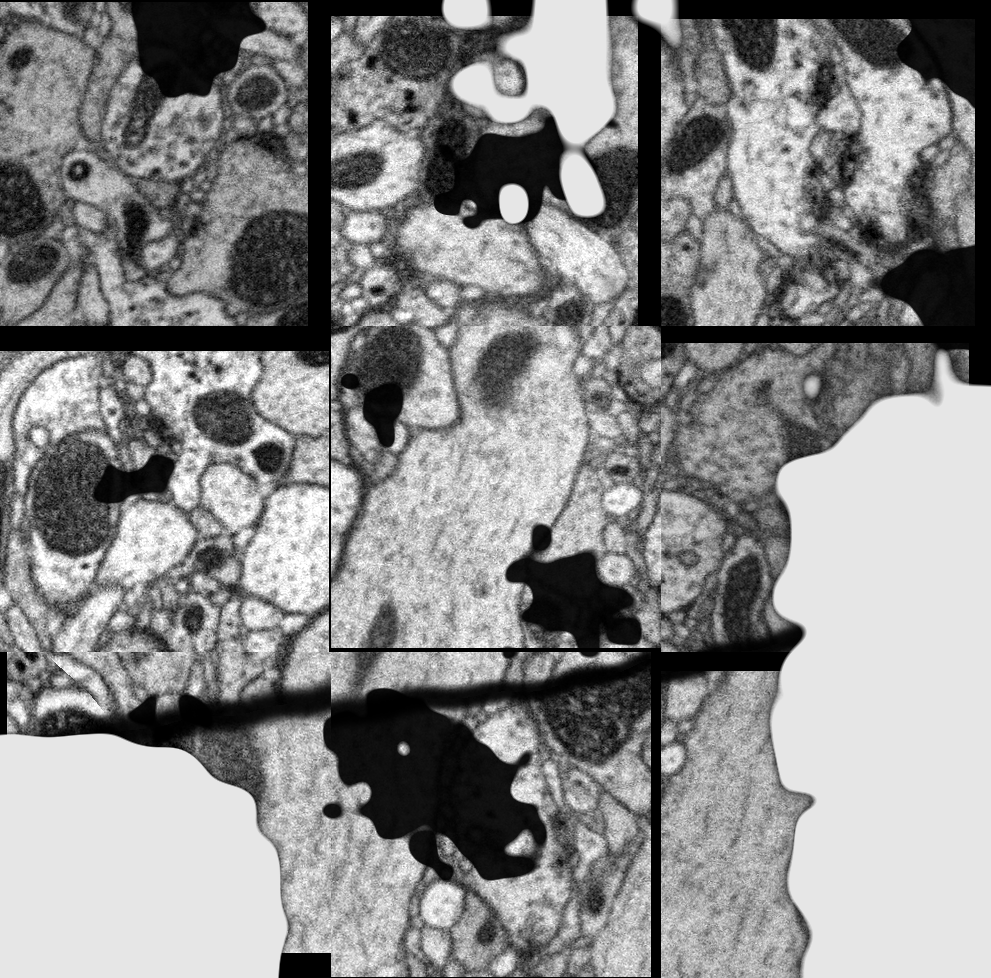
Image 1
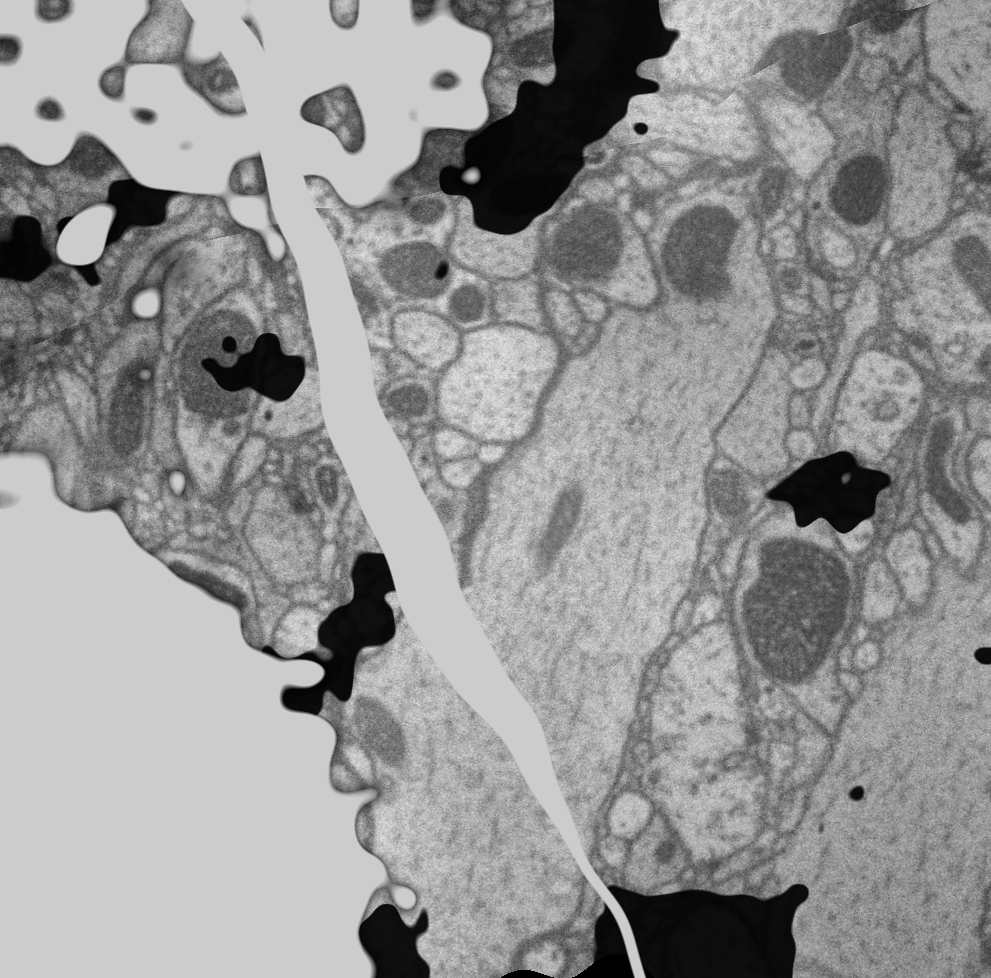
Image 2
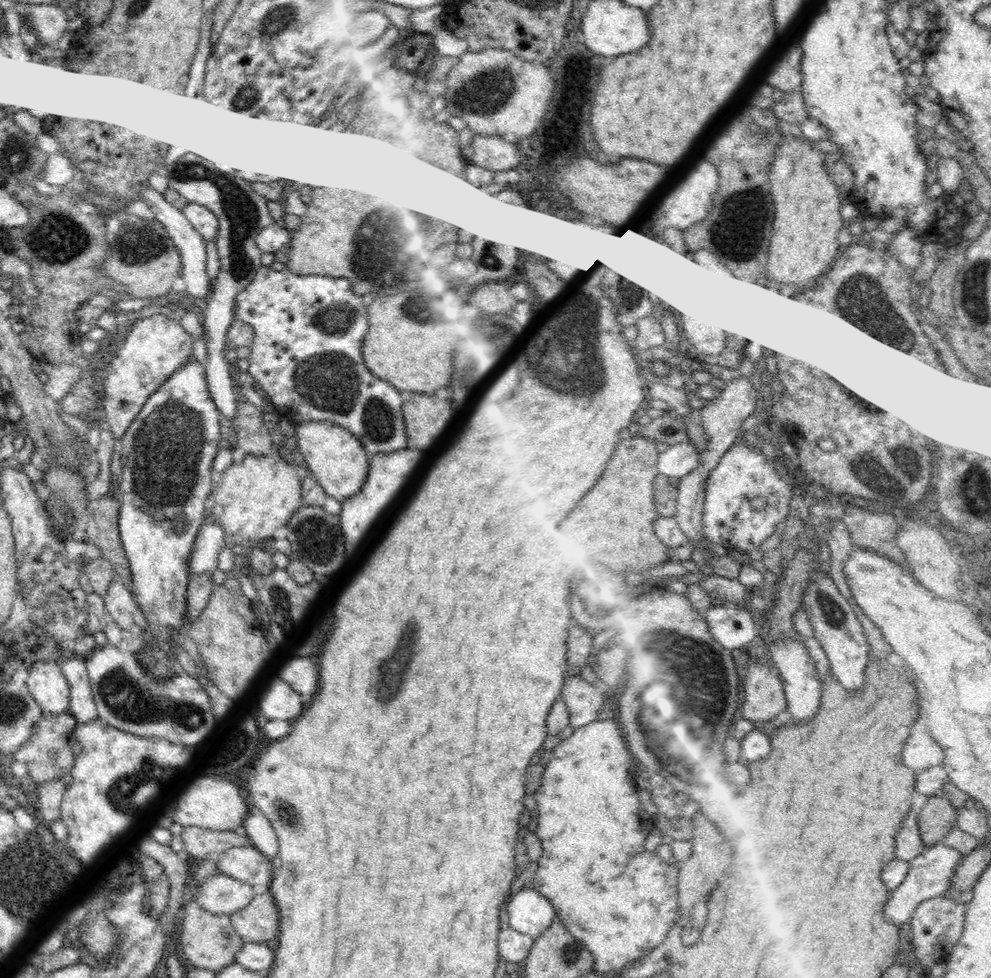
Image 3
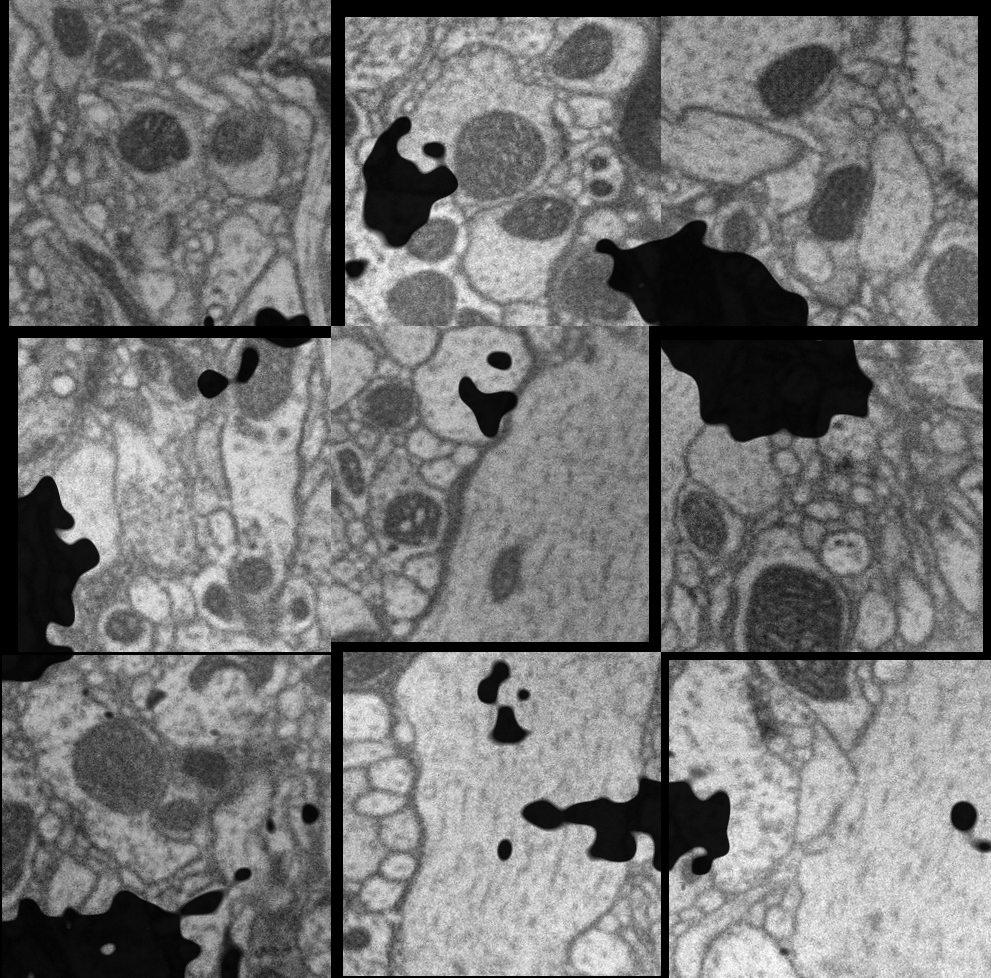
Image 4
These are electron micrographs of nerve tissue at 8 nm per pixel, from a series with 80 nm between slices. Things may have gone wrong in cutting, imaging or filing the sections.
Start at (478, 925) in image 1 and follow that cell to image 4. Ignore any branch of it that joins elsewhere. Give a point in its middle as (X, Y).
(680, 875)

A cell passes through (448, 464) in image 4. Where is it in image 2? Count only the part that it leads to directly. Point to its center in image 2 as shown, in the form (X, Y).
(463, 473)

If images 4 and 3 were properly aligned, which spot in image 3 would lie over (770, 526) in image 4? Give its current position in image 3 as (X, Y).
(654, 594)

